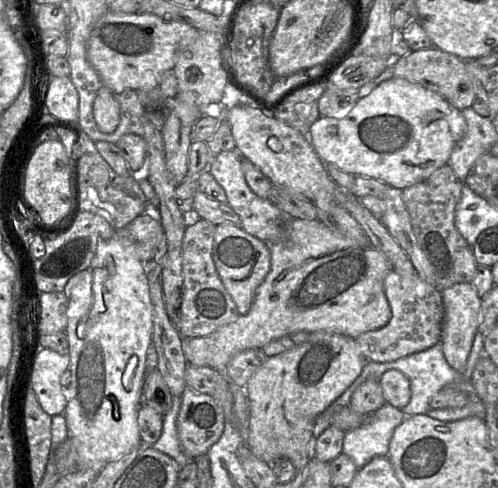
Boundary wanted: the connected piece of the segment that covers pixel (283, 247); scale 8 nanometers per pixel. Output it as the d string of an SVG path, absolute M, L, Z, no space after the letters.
M292 218L285 240L270 245L271 268L264 281L256 289L248 313L203 337L182 338L182 350L188 364L208 366L224 372L229 361L239 352L262 349L271 341L298 331L309 333L326 331L351 338L380 329L388 324L392 312L384 292L384 279L393 266L378 249L359 247L353 240L332 231L319 219Z

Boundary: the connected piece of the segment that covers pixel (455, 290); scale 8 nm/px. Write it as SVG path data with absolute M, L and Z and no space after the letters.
M471 282L454 284L441 292L445 308L441 335L444 356L455 371L464 373L481 320L482 298Z

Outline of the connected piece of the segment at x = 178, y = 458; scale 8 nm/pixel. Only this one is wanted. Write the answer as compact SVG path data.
M172 396L172 406L168 413L163 418L163 428L161 436L156 443L152 445L156 450L173 458L182 468L187 465L190 460L183 452L178 432L177 432L177 418L182 403L182 396Z

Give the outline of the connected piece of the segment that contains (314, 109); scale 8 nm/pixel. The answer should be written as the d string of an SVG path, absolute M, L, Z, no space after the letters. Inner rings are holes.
M327 82L298 90L282 103L274 116L310 140L311 127L320 118L318 103L326 90Z

